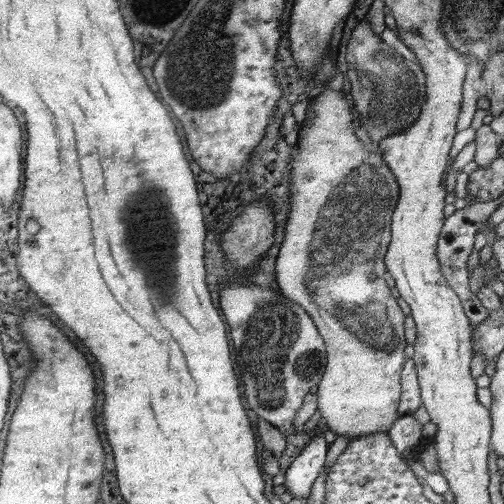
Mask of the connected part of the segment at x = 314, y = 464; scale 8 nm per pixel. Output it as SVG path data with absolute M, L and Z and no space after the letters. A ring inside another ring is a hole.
M319 435L308 441L285 473L286 481L283 486L290 491L294 499L309 499L311 488L320 478L327 462L329 442Z

